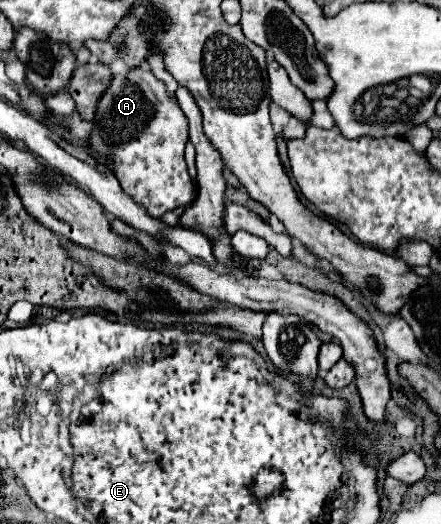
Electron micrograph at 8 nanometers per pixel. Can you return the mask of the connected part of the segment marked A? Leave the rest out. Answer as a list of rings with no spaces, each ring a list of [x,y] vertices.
[[[143,64],[129,68],[125,74],[113,74],[109,90],[101,94],[101,102],[97,104],[95,118],[91,120],[93,130],[89,134],[89,146],[93,146],[93,150],[101,150],[101,154],[113,154],[113,158],[117,158],[117,170],[113,170],[115,178],[121,182],[125,194],[137,200],[139,206],[145,206],[151,218],[161,218],[165,212],[175,208],[187,208],[193,204],[193,198],[197,198],[197,186],[189,178],[183,158],[183,150],[189,140],[189,120],[175,98],[167,94],[161,98],[155,92],[159,84],[161,82],[151,74],[151,70],[145,70]]]

